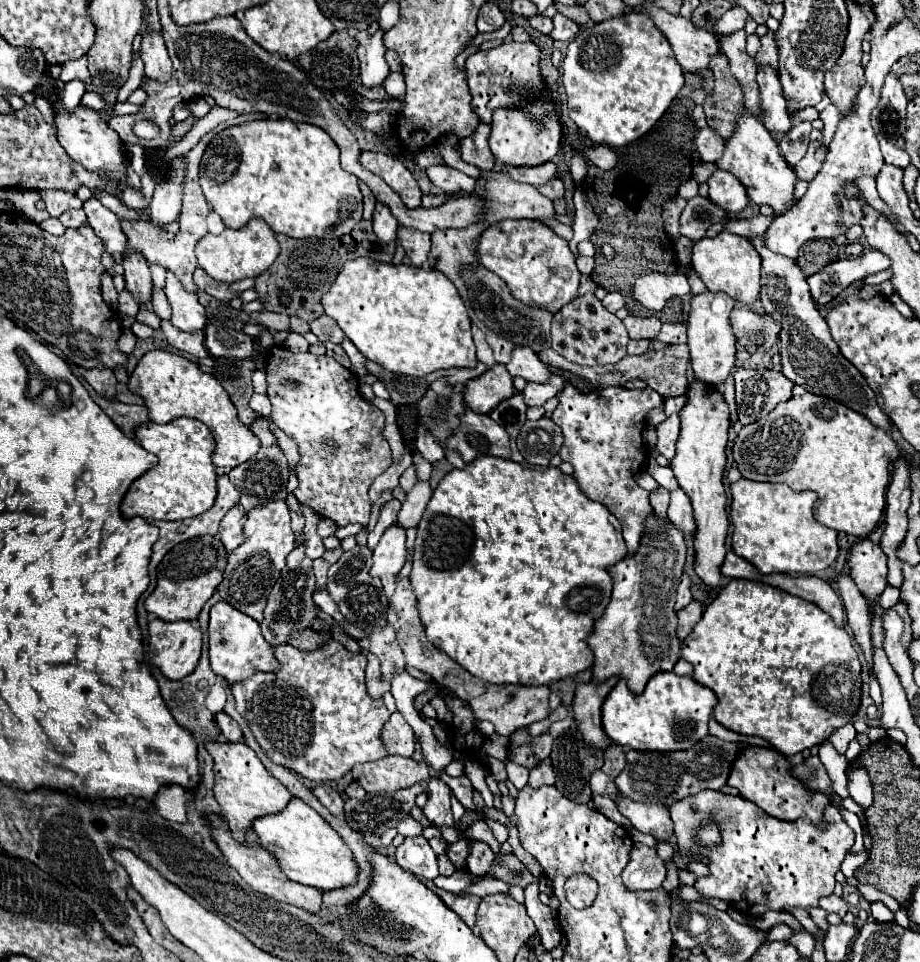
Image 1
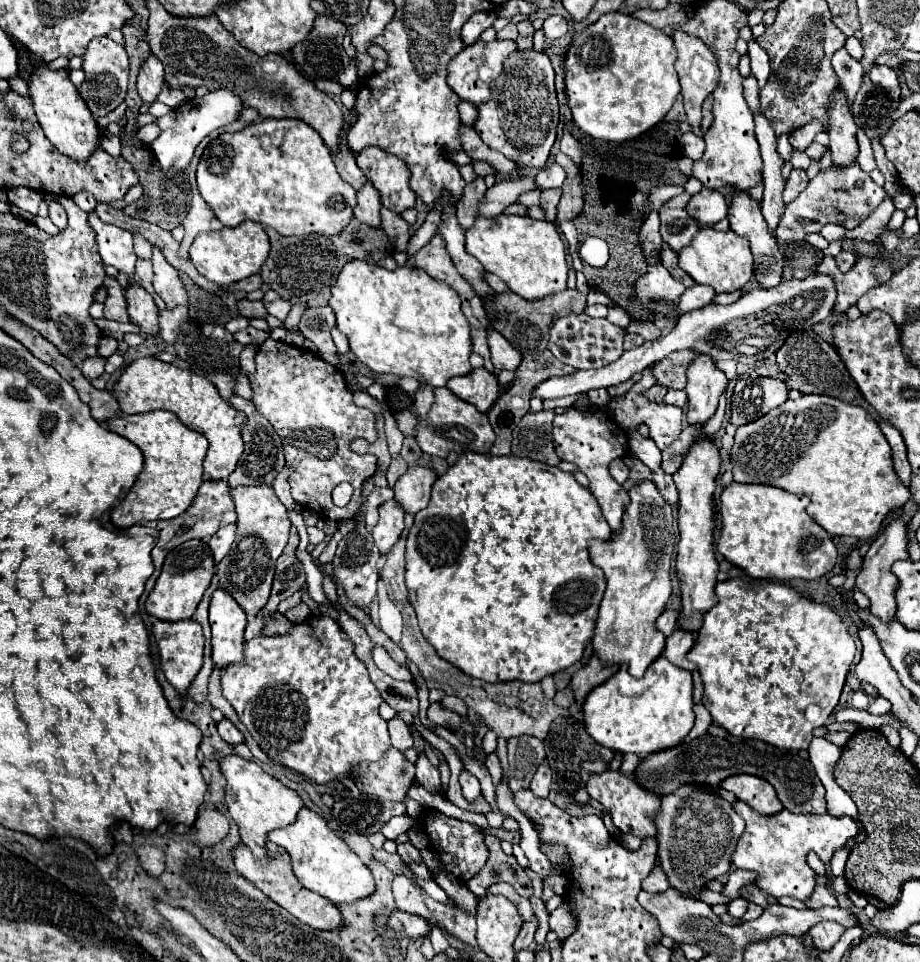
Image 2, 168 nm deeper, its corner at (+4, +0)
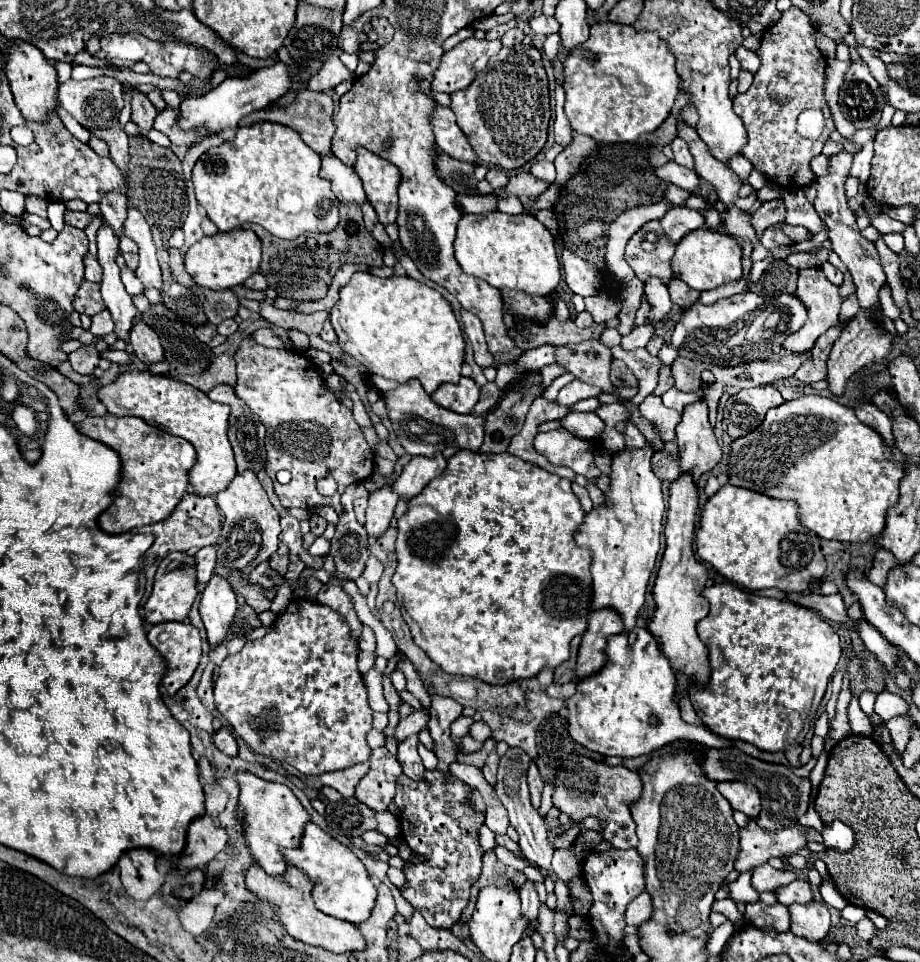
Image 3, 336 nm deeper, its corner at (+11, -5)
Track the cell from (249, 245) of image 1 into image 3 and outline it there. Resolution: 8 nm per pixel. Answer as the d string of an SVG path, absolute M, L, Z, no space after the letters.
M234 229L228 233L216 233L212 237L202 237L194 243L184 255L186 271L200 287L208 289L230 289L234 285L242 285L252 273L258 271L260 265L260 239L252 229Z

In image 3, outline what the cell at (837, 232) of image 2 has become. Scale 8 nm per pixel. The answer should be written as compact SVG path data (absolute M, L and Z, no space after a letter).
M786 225L786 227L784 227L784 233L786 233L794 243L806 241L806 239L810 237L810 231L806 231L804 227L792 227L792 225Z

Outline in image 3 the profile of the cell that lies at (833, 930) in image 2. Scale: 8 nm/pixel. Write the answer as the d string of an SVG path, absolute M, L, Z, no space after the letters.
M824 903L810 905L792 905L792 927L790 931L808 941L822 941L830 929L830 913Z

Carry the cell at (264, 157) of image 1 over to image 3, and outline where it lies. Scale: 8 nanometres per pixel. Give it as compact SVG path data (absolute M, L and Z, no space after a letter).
M262 121L240 127L232 141L208 149L196 161L192 181L198 203L220 231L232 231L244 223L258 223L280 239L296 239L306 233L330 233L340 223L340 201L332 193L330 181L320 177L320 165L320 155L314 153L294 129Z

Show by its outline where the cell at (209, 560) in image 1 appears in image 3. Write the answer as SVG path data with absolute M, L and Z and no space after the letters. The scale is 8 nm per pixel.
M174 551L170 553L156 571L154 577L154 589L144 605L144 619L152 625L166 623L166 621L184 621L190 613L190 607L198 595L196 591L196 561L186 551Z

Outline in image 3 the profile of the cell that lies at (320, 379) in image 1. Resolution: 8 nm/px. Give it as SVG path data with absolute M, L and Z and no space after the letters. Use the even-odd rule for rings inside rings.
M244 339L236 351L236 395L260 417L266 427L268 465L266 473L274 481L274 491L280 497L282 507L302 507L314 511L318 507L332 507L342 513L340 495L356 481L364 481L374 471L374 455L364 439L362 429L334 393L324 387L324 379L316 371L316 365L302 353L288 349L268 349L256 345L252 339ZM286 469L292 473L288 485L276 481L276 473ZM324 477L334 477L338 489L332 497L320 495L316 483Z

